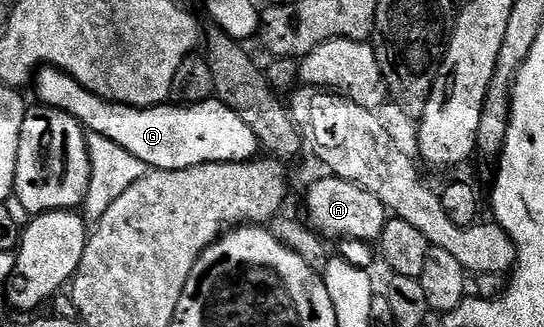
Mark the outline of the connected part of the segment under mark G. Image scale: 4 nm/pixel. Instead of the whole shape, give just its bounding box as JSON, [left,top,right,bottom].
[32,68,260,171]

